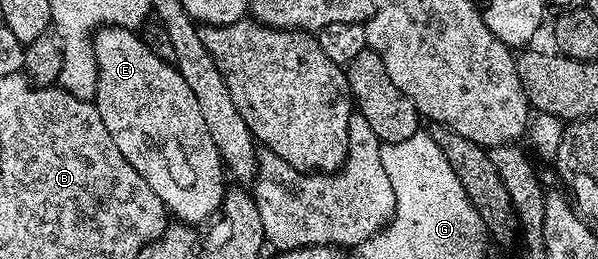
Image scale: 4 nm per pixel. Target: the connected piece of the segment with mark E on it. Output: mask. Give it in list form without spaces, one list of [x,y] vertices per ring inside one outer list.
[[[105,25],[93,34],[91,40],[98,69],[94,102],[102,117],[102,125],[106,125],[110,137],[114,137],[114,145],[118,145],[122,157],[138,169],[138,177],[158,193],[165,208],[179,222],[185,225],[207,224],[224,202],[226,171],[218,145],[214,145],[214,137],[210,137],[210,129],[206,129],[202,109],[198,109],[198,100],[194,98],[190,85],[186,85],[186,77],[182,77],[180,70],[169,60],[150,53],[135,30]]]

